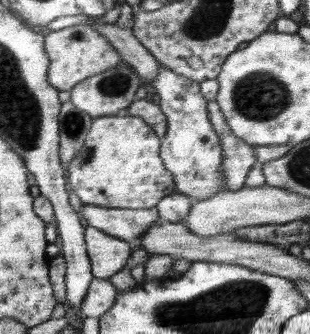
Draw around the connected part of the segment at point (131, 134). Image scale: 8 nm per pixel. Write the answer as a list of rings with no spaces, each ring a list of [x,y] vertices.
[[[125,113],[95,117],[84,142],[80,153],[66,166],[69,176],[68,188],[72,194],[78,195],[84,205],[106,208],[152,208],[165,196],[175,194],[173,174],[165,167],[160,154],[162,138],[158,137],[153,126],[146,124],[141,117]]]

